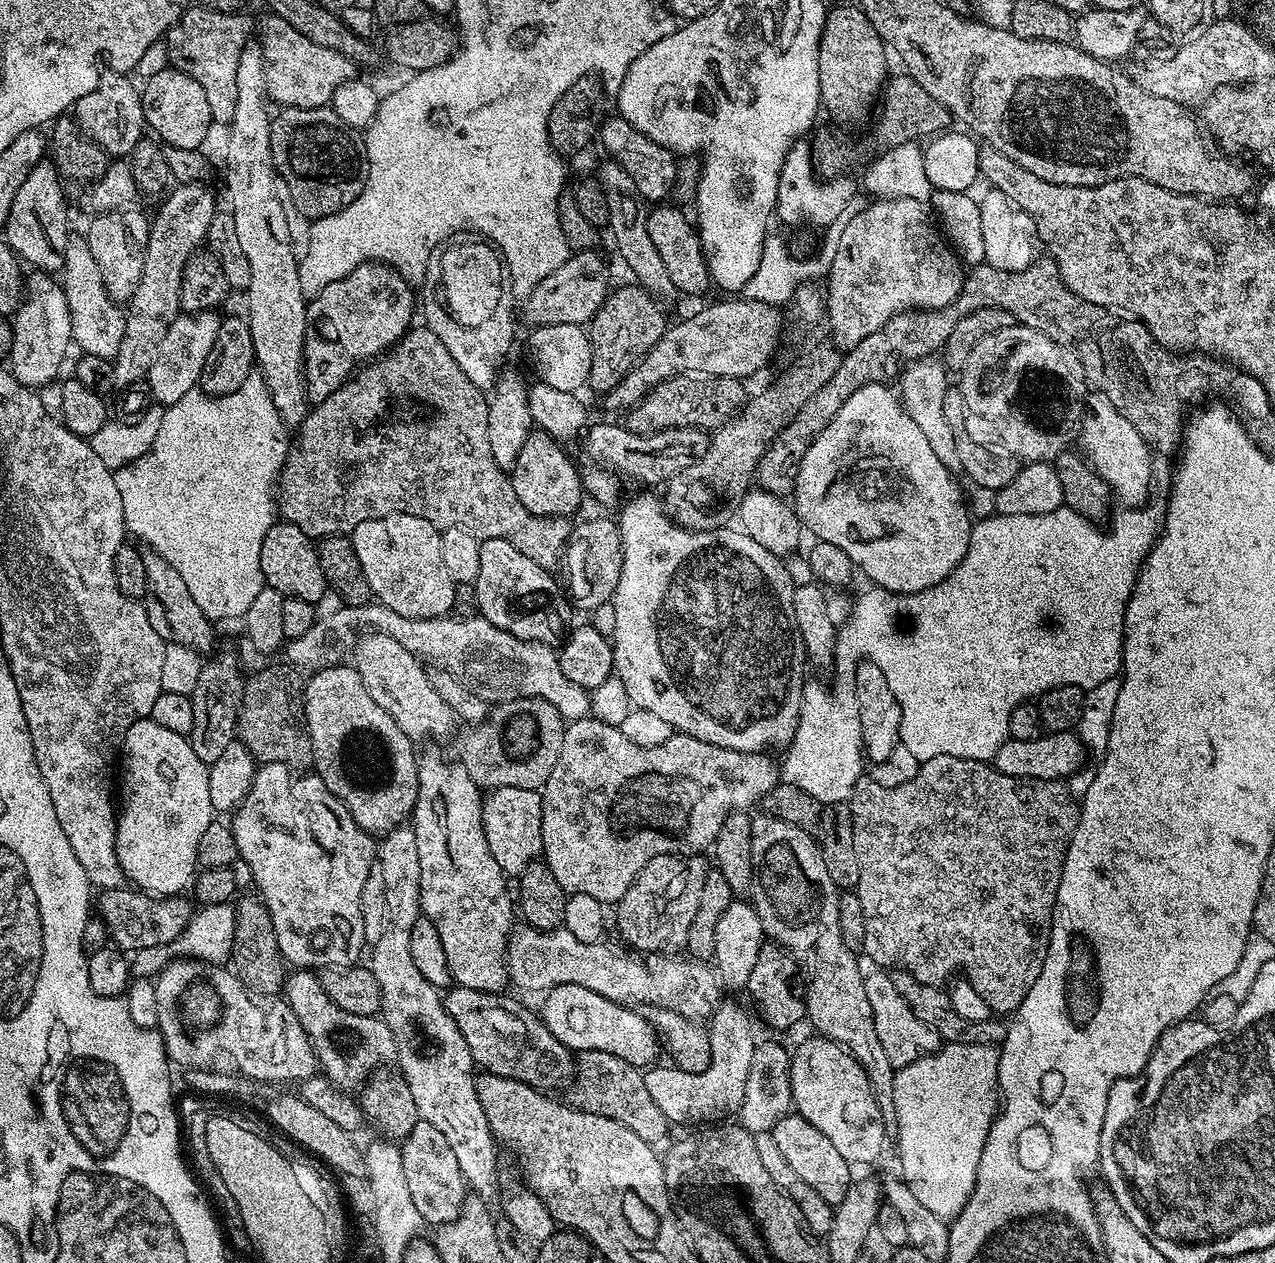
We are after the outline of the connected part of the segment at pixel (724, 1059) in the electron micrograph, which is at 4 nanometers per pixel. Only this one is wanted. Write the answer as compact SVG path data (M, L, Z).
M723 1001L709 1019L707 1029L710 1062L702 1073L688 1073L668 1064L649 1067L644 1072L646 1090L671 1123L712 1124L739 1113L745 1098L746 1079L758 1040L746 1011L734 1002Z

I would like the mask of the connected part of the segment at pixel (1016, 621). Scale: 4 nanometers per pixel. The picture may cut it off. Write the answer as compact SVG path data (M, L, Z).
M1059 508L1050 514L1014 514L1013 516L1001 516L999 514L991 514L985 520L976 520L972 526L970 534L970 542L966 554L962 558L962 562L958 562L958 566L947 578L940 584L935 584L933 588L927 588L921 592L915 592L909 596L898 596L894 592L885 592L883 590L871 590L872 592L864 592L856 600L856 605L852 608L852 613L848 616L848 621L845 622L844 628L842 624L842 636L848 639L848 648L852 652L857 652L860 658L865 661L872 661L874 665L880 664L879 669L884 668L883 672L888 672L888 676L892 676L892 672L896 672L896 676L904 676L904 668L908 668L908 664L912 664L912 672L916 672L916 664L920 664L920 692L916 692L916 688L912 688L912 696L908 696L907 710L901 710L900 735L899 743L906 746L906 750L917 753L921 761L929 760L930 758L938 758L939 756L953 756L954 758L966 758L967 760L983 760L991 761L995 757L996 751L1003 746L1004 741L1009 739L1010 729L1012 726L1012 715L1019 704L1031 701L1033 698L1039 697L1045 692L1049 692L1052 688L1056 688L1059 684L1069 684L1070 686L1078 686L1082 689L1090 689L1098 686L1100 682L1110 679L1117 675L1122 668L1122 653L1124 650L1124 611L1128 605L1128 595L1132 592L1132 587L1136 584L1136 573L1150 547L1153 543L1152 536L1152 520L1145 520L1141 514L1133 514L1131 511L1124 510L1121 516L1116 516L1112 520L1112 532L1100 533L1095 528L1093 521L1087 516L1080 515L1073 508Z

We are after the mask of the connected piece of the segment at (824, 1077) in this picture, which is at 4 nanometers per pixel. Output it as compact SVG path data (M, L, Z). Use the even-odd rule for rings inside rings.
M819 1034L813 1037L813 1040L806 1041L792 1056L792 1103L795 1111L826 1135L830 1147L838 1150L842 1158L853 1165L868 1164L871 1160L878 1159L884 1148L886 1117L880 1112L876 1095L872 1093L870 1082L858 1061L833 1040L827 1040Z

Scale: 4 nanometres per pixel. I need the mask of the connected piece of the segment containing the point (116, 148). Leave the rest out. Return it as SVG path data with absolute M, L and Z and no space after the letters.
M111 70L100 73L100 84L74 105L74 119L91 140L112 158L131 157L134 146L146 132L141 89L128 81L127 75Z

